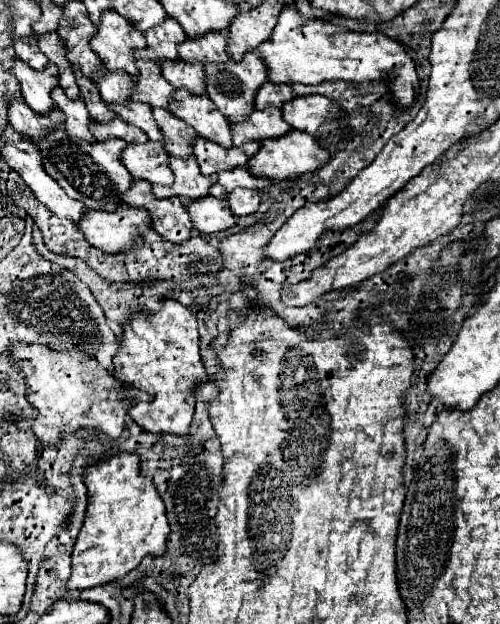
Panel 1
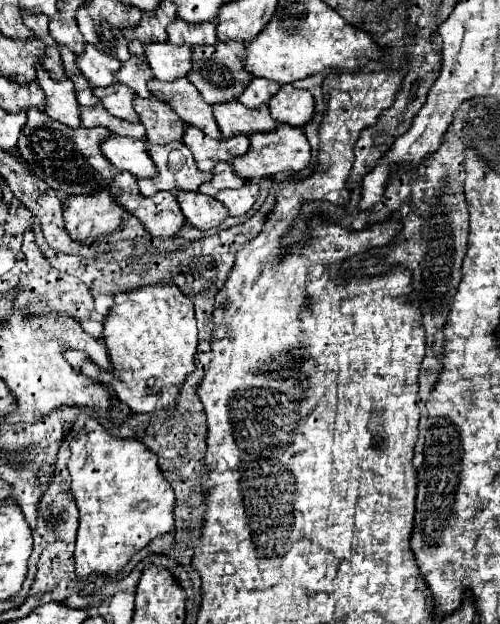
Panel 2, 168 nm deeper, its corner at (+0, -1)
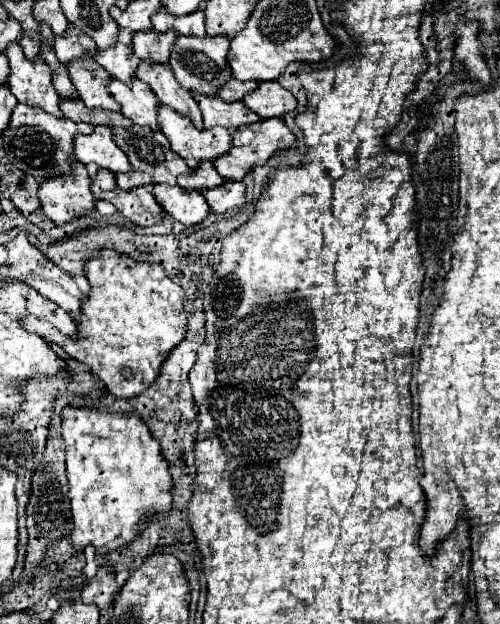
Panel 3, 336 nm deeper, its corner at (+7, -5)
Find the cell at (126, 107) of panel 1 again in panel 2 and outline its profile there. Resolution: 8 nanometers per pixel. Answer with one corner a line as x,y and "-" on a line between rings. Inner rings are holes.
115,81
115,85
109,85
105,89
93,89
93,93
101,99
103,107
111,115
125,119
125,121
131,121
131,123
139,123
139,117
137,117
135,107
133,107
135,93
131,89
127,89
125,85

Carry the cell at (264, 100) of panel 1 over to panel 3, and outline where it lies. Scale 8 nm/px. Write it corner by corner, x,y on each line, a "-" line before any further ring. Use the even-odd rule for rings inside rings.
230,79
226,85
220,87
220,93
216,93
220,99
232,103
232,101
242,101
242,97
258,87
258,81
236,81

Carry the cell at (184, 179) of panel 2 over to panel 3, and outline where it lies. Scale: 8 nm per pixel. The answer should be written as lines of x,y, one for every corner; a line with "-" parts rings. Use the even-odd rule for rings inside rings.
132,125
128,129
112,127
112,135
116,137
116,145
120,145
120,149
124,149
124,153
128,155
128,159
132,163
132,173
118,173
116,175
116,185
124,191
130,191
134,187
148,187
150,189
156,183
176,185
178,175
192,173
192,169
184,163
184,159
170,149
168,139
160,131
152,131
148,127

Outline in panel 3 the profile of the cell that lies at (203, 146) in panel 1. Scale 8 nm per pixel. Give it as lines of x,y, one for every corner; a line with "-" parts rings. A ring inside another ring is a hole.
160,105
158,121
160,131
166,135
172,149
188,163
190,169
196,169
200,161
214,161
216,157
220,157
220,153
224,155
232,147
228,129
196,129
190,117
176,113
168,105

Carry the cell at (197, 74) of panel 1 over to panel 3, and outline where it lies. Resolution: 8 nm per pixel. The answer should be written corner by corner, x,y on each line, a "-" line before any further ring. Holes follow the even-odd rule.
154,29
148,33
134,33
132,47
140,59
152,59
166,65
170,57
170,47
174,45
176,37
176,33
156,33

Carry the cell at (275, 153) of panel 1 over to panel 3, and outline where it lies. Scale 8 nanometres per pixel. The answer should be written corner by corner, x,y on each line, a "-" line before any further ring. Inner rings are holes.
262,119
258,123
252,125
244,125
234,129
232,133
232,149
224,155
220,155
220,159
212,161
216,165
216,171
230,181
242,181
244,175
254,169
256,165
264,165
268,161
268,157
272,157
278,149
282,147
290,147
296,143
294,133
284,125
282,119

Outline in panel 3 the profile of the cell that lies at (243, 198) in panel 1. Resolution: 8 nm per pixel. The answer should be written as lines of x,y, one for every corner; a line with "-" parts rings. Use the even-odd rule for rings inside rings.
224,181
220,189
202,189
200,193
214,213
226,213
230,209
242,207
242,203
246,201
244,191
246,187
242,181

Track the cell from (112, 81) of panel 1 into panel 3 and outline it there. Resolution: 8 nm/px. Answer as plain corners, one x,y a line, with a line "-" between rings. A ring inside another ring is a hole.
74,25
68,27
68,33
64,33
64,37
54,37
54,53
62,63
68,63
74,57
92,51
96,51
96,43
92,41
92,37
80,33
80,29
76,29

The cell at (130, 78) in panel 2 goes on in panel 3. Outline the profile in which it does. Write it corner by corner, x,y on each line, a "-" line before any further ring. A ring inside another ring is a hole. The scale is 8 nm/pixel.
120,29
118,33
118,41
116,45
112,45
112,49
104,49
104,51
96,51
92,55
96,59
96,63
100,63
112,77
130,83
134,77
134,71
138,67
138,57
132,53
132,33
128,33
128,29

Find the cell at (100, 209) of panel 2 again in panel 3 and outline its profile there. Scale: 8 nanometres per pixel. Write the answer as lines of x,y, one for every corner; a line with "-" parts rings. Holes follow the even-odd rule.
72,159
72,173
68,177
50,177
40,183
38,199
42,211
56,225
64,225
76,217
90,217
96,201
90,183
86,167

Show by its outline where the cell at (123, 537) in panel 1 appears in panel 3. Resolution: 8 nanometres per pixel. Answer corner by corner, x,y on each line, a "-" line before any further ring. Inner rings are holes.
68,405
62,409
62,435
66,441
66,475
68,475
68,483
70,483
70,505
72,505
72,517
74,517
72,543
76,549
84,549
86,545
94,545
100,555
116,551
116,549
124,547
126,543
130,543
136,535
142,533
144,525
138,523
140,519
144,519
144,517
150,519
156,513
170,509
170,505
172,505
172,475
168,473
168,461
164,461
164,455
160,453
158,441
152,437
148,425
136,413
116,413
116,411
108,411
108,409
88,409
88,407

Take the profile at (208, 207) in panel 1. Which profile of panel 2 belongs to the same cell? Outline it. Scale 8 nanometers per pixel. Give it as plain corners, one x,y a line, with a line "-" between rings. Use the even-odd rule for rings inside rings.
179,191
177,201
187,223
201,231
219,227
229,217
227,207
221,201
217,201
215,197
207,197
203,193

